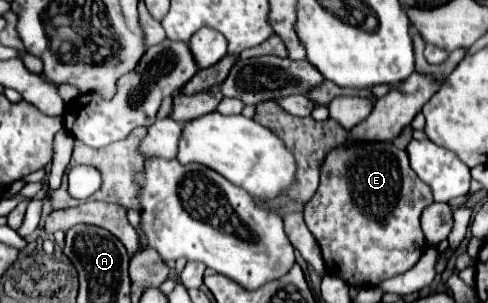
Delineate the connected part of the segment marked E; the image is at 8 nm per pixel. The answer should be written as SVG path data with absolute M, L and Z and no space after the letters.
M385 141L385 143L353 143L349 147L345 145L337 145L333 151L327 153L323 165L321 165L321 183L319 183L319 189L317 193L307 201L305 205L305 223L309 227L309 231L315 235L319 247L321 247L321 253L323 253L323 261L325 261L325 271L329 275L335 275L335 277L341 277L347 281L347 285L353 285L353 287L375 287L379 283L383 283L385 279L391 279L391 277L397 277L401 273L405 273L407 269L411 269L419 257L425 253L425 235L421 231L421 223L419 223L419 217L421 217L421 211L433 201L433 195L431 195L431 189L415 175L415 171L409 167L409 159L407 159L407 153L397 149L391 141Z

